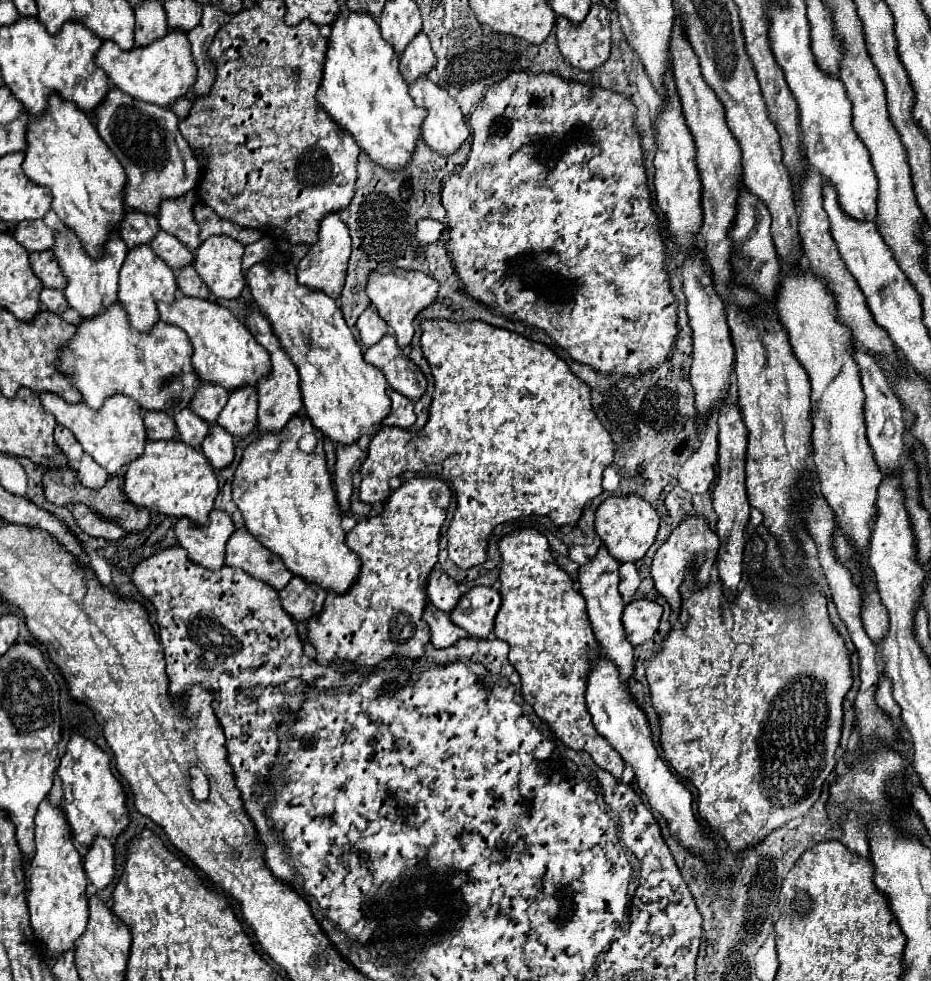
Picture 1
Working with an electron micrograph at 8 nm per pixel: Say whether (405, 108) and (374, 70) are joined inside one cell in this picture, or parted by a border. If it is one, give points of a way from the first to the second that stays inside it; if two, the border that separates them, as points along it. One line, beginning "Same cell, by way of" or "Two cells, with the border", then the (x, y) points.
Same cell, by way of (382, 71)

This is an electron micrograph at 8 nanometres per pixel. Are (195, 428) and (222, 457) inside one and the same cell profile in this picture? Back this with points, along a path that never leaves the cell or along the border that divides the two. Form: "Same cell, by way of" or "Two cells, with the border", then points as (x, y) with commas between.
Two cells, with the border (202, 450), (202, 444), (204, 438), (207, 436), (207, 433), (209, 432), (210, 424)

